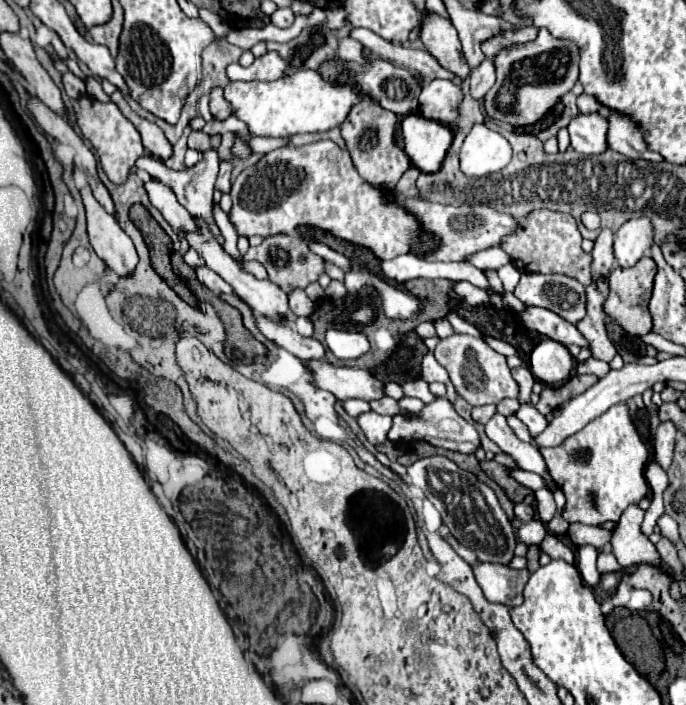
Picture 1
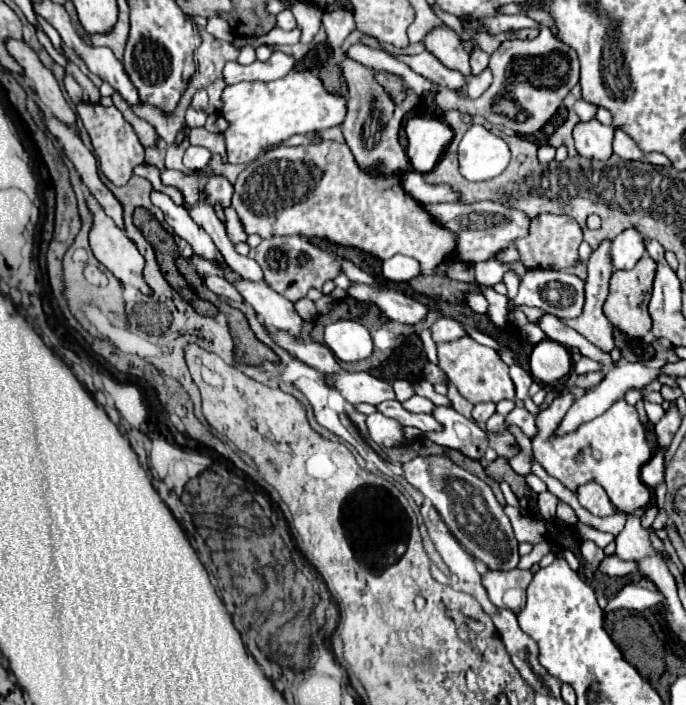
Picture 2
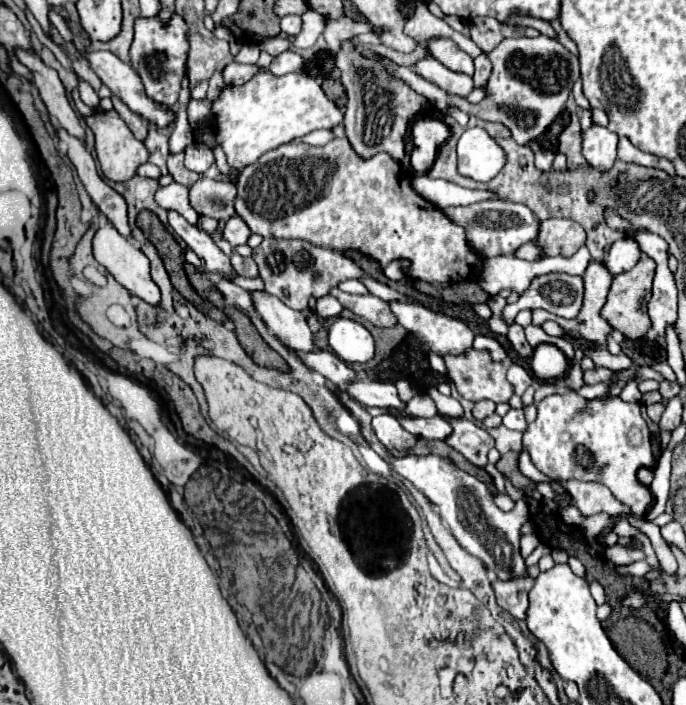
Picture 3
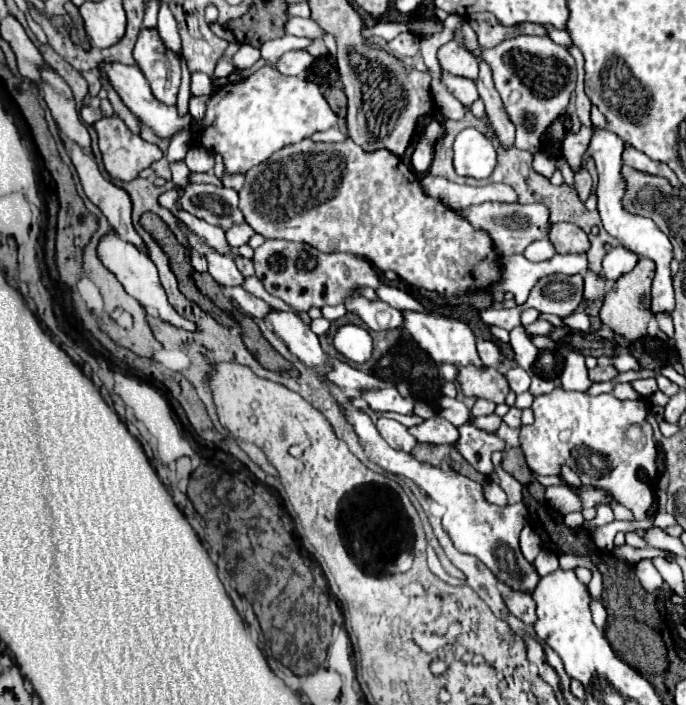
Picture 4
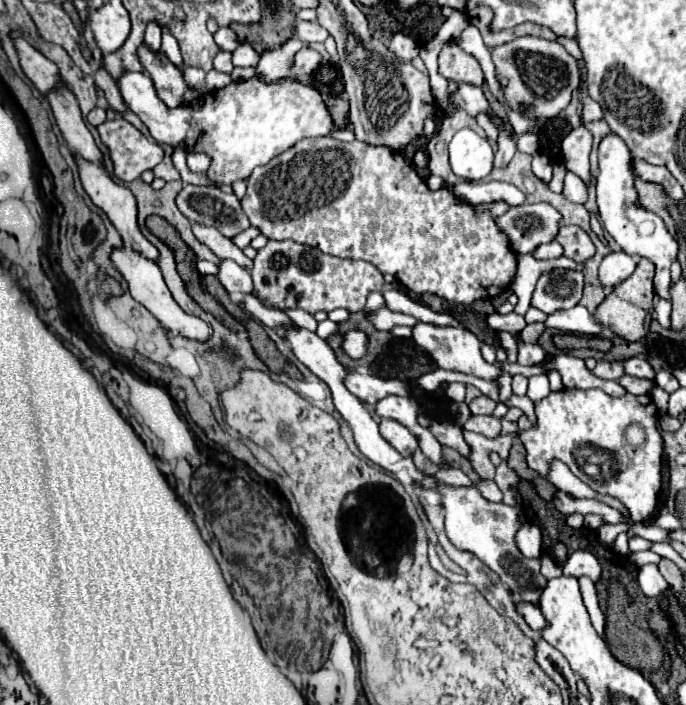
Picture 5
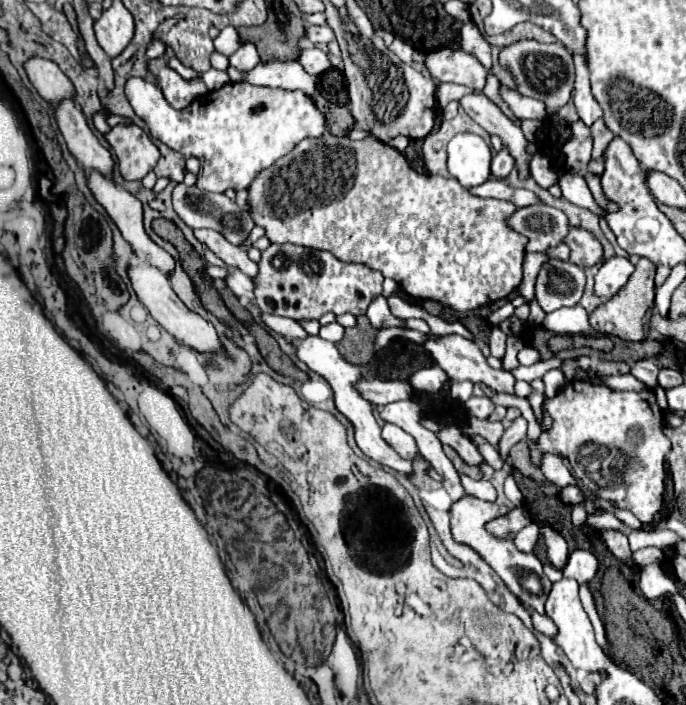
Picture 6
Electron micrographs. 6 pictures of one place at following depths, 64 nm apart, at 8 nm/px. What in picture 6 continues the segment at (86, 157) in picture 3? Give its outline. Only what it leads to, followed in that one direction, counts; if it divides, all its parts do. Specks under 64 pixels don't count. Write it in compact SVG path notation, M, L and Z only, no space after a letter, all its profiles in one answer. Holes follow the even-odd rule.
M92 170L92 172L88 174L88 186L90 186L92 194L96 196L96 200L104 206L104 210L108 212L108 216L114 220L114 224L120 228L124 240L132 246L134 254L136 254L140 260L144 260L146 264L158 268L160 272L172 274L172 272L174 272L174 266L176 266L176 260L174 260L164 248L160 248L156 242L152 242L150 236L146 234L146 230L144 230L144 210L142 210L140 200L136 200L128 190L124 190L122 186L116 186L112 180L104 178L104 176L102 176L100 172L96 172L96 170Z

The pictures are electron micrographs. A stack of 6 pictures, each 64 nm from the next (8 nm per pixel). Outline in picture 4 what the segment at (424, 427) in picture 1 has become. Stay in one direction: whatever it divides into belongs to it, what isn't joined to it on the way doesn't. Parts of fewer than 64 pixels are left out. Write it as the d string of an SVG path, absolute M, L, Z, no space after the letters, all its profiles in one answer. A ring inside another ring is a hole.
M470 422L460 426L460 440L456 444L458 452L472 464L474 470L478 470L484 476L492 476L494 466L490 462L492 452L504 452L506 442L500 440L496 434L488 434L482 432L478 428L474 428Z

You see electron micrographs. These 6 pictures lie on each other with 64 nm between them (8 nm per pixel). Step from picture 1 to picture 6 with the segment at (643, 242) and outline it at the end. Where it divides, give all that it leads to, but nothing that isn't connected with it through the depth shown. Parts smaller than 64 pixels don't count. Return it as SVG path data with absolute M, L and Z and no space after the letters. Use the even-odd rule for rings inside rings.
M614 256L606 260L594 278L594 294L604 300L616 296L616 292L628 282L632 272L634 272L634 264L626 258Z

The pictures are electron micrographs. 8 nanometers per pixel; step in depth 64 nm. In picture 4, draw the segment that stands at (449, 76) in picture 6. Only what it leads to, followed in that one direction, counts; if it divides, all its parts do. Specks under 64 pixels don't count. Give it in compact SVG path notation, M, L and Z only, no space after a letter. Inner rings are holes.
M448 42L438 50L438 60L444 72L452 76L464 76L476 80L478 76L478 58L464 50L460 42Z

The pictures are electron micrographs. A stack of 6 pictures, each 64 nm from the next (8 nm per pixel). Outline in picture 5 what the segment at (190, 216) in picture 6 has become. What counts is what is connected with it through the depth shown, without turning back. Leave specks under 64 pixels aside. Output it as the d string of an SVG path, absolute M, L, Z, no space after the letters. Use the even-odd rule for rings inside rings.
M186 184L176 196L176 204L190 222L214 226L228 238L234 238L250 228L238 198L222 192L220 188Z

